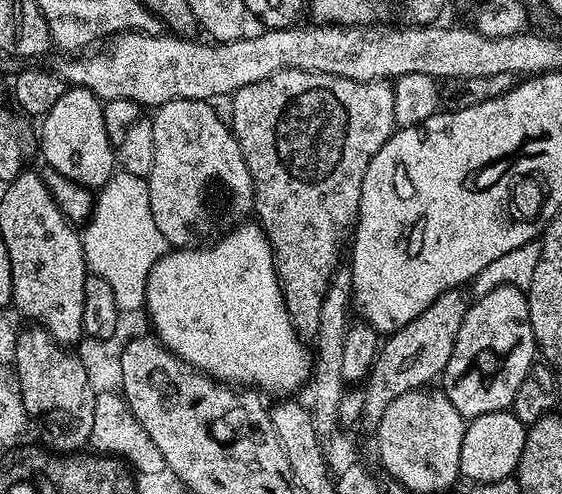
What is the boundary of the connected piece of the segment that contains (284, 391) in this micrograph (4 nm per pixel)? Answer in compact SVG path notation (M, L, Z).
M252 220L248 226L229 231L212 246L199 245L203 244L168 249L155 261L149 272L145 314L151 317L154 337L180 360L221 382L279 394L275 396L294 395L291 393L301 389L306 382L308 385L312 377L313 354L307 351L300 331L291 323L279 272L275 268L275 253L271 250L271 241L264 234L263 227L258 221Z

